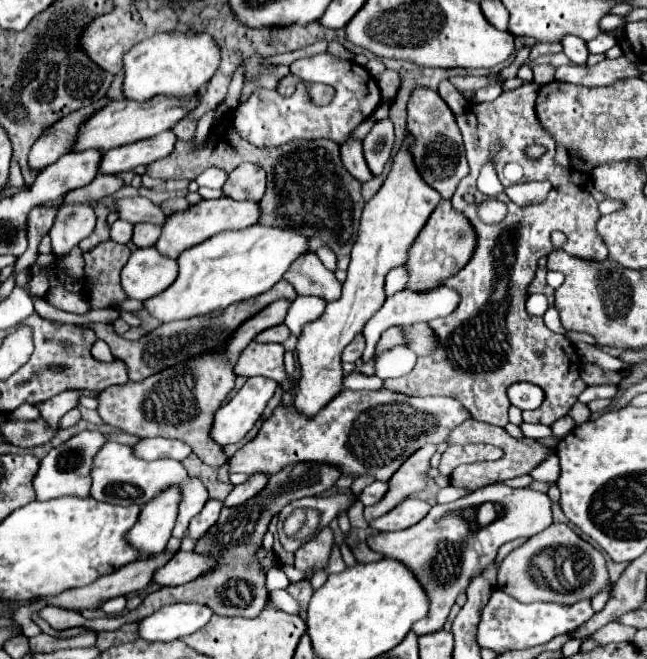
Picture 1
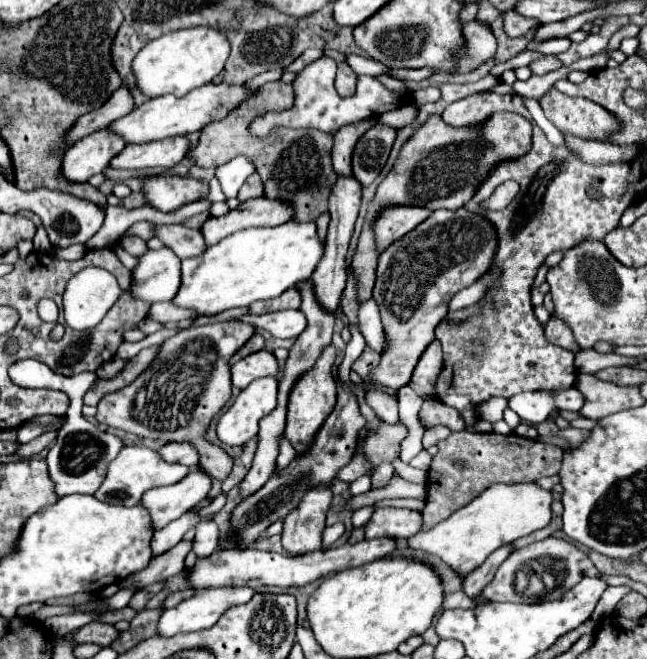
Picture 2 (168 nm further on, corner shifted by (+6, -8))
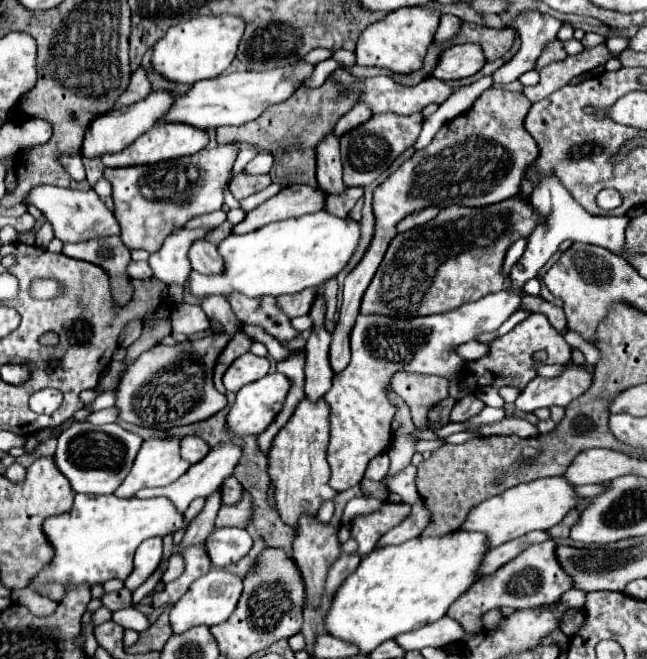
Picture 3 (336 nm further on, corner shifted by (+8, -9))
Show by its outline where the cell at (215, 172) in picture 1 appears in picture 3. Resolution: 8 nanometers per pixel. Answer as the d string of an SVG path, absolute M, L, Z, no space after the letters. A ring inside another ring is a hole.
M260 151L260 153L246 165L246 171L256 175L256 173L268 173L270 167L272 167L272 155Z

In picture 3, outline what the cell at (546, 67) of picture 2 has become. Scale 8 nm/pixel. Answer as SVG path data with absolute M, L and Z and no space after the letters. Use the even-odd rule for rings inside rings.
M556 39L556 41L552 41L552 45L548 45L548 49L544 49L544 53L540 55L536 69L542 69L544 65L548 65L548 63L552 63L552 61L560 61L560 59L564 59L564 57L566 57L566 51L564 51L564 47L562 47L562 41Z

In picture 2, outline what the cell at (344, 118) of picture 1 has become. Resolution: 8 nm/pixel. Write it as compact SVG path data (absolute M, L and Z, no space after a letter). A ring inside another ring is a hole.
M322 56L314 62L310 62L304 70L298 72L298 98L296 104L290 110L282 110L282 112L264 112L260 116L256 116L248 130L252 136L256 138L268 138L268 134L272 132L272 128L284 126L284 128L314 128L326 134L336 134L338 128L346 126L346 124L356 124L358 120L366 120L366 118L378 118L380 114L394 110L398 106L404 104L404 98L400 98L398 94L386 90L376 78L372 76L358 76L358 84L356 84L356 94L350 98L342 98L336 88L334 88L334 78L336 78L336 62L328 56Z

